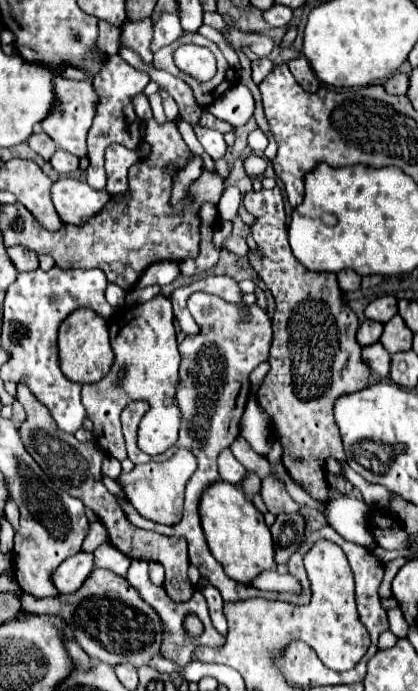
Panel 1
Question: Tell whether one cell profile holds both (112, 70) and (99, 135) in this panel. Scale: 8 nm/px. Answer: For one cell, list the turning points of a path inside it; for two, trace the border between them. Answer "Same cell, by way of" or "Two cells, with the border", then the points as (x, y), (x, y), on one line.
Same cell, by way of (119, 84)

